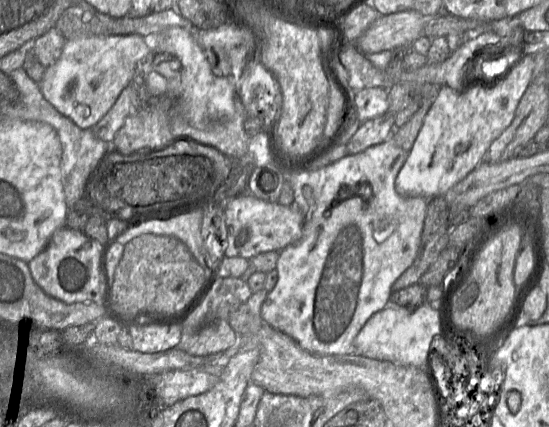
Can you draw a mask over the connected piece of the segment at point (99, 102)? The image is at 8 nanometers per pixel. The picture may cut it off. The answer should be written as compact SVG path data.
M139 34L92 35L66 40L57 62L46 68L39 83L43 96L62 115L83 129L92 128L111 109L121 92L132 83L137 63L150 53L144 37Z

